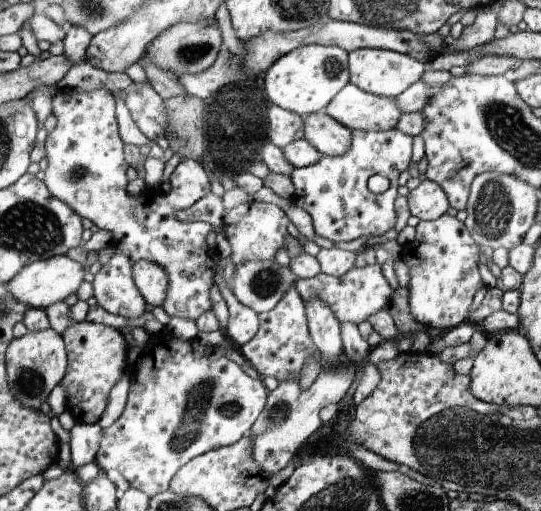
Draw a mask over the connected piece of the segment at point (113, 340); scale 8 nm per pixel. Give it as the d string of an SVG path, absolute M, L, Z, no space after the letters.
M75 322L63 334L69 351L69 368L61 387L67 394L66 409L76 424L95 424L107 407L107 395L119 381L125 367L127 347L117 329L95 323Z

